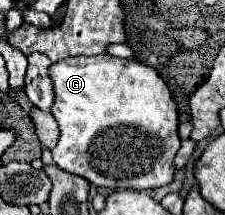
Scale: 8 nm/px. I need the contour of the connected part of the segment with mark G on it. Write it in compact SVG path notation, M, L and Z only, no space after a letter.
M109 54L99 56L73 56L49 66L53 80L55 100L51 114L59 122L59 142L53 148L53 160L65 172L83 176L93 186L101 188L127 188L149 190L165 186L173 180L173 158L181 146L177 136L177 108L163 78L137 60L113 58Z

